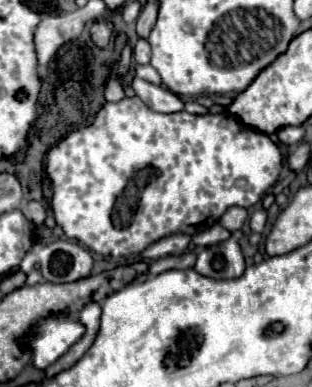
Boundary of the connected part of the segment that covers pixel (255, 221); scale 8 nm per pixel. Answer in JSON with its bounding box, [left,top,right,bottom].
[249,208,267,234]

